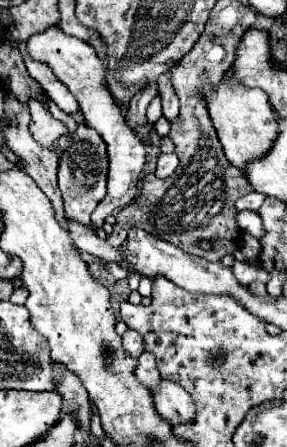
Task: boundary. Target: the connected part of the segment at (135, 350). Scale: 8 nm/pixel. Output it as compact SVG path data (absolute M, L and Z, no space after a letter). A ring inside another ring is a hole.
M127 329L121 337L123 337L123 347L125 347L125 351L127 351L131 357L141 357L141 353L145 351L143 337L139 337L139 333L137 333L137 331L131 331L131 329Z

